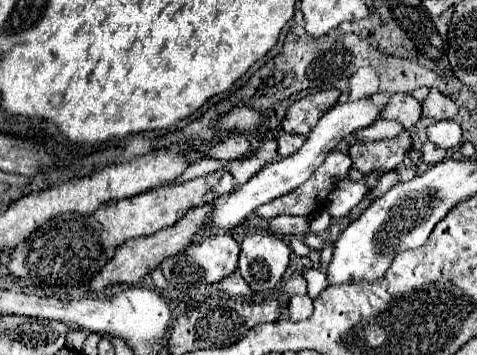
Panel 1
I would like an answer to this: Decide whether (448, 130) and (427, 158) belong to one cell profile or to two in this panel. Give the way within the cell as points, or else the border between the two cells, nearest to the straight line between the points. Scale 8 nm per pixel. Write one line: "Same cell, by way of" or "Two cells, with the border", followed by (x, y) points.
Two cells, with the border (428, 140), (431, 140), (434, 144), (436, 144), (436, 146), (439, 146), (440, 148), (447, 150), (449, 153)

